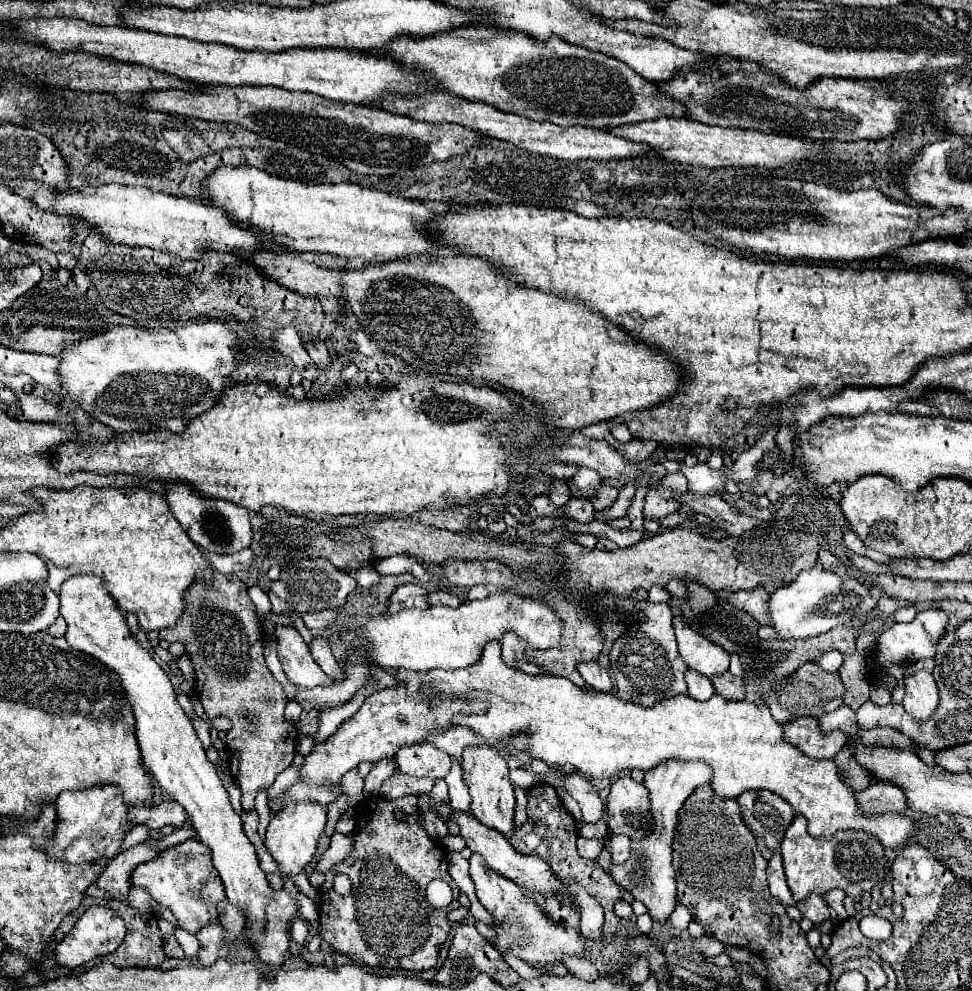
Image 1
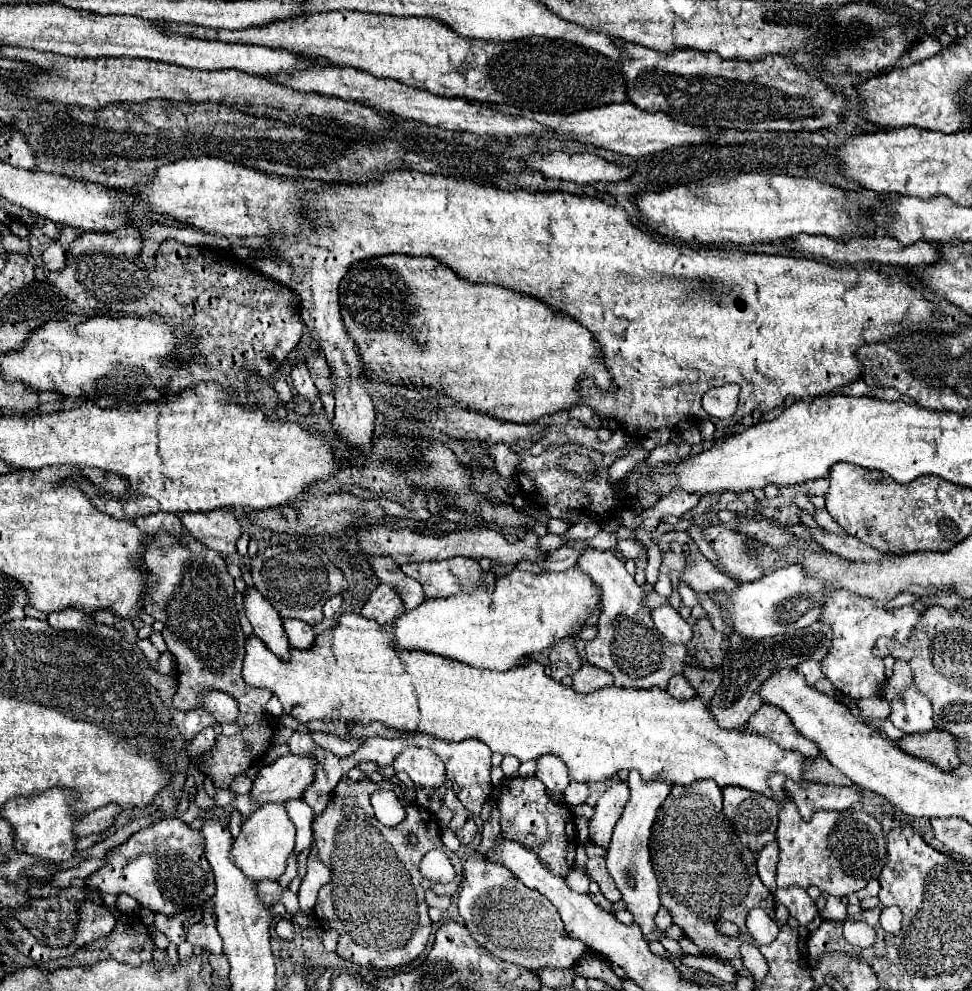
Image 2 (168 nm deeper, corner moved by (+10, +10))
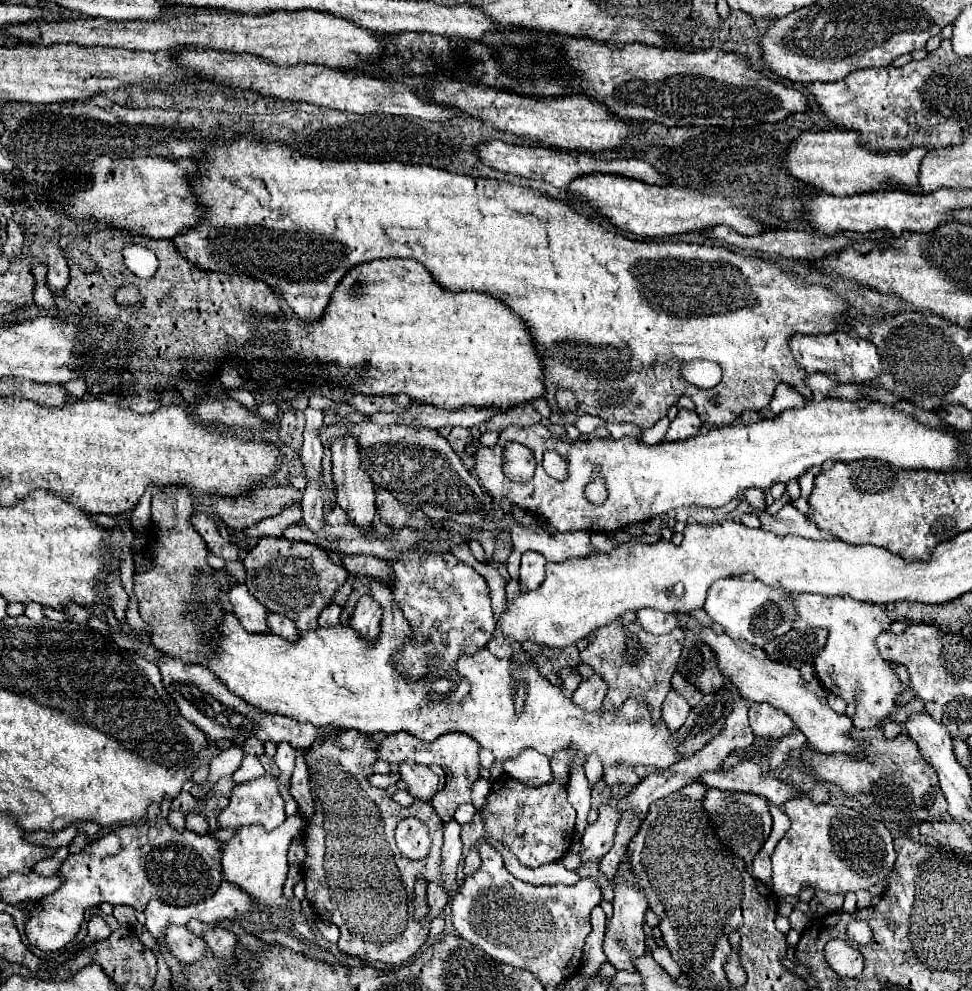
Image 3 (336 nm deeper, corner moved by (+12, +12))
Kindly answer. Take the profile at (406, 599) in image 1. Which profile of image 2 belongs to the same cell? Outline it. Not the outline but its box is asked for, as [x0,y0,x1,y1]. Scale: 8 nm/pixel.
[361,583,405,625]

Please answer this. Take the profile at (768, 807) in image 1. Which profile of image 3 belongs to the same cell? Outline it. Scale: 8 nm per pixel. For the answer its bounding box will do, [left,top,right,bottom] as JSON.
[705,789,771,865]

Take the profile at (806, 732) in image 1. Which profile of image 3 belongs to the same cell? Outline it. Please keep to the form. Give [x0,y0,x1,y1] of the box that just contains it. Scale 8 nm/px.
[749,703,793,741]

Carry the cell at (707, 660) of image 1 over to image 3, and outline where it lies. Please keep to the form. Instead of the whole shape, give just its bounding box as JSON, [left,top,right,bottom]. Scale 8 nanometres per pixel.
[637,609,677,635]

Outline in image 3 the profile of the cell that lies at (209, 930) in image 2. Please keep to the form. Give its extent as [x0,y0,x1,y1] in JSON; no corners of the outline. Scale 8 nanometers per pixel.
[163,927,207,965]

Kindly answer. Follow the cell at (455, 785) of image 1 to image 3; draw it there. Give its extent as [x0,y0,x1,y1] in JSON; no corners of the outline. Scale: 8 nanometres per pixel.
[441,821,461,895]

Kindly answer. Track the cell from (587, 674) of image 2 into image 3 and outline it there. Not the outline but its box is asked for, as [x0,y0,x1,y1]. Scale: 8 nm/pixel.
[573,675,607,713]

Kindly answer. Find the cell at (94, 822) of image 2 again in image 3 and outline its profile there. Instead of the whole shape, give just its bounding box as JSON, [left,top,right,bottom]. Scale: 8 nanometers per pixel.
[29,823,77,849]

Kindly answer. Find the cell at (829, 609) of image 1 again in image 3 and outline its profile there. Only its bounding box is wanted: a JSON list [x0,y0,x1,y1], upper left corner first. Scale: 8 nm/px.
[705,579,797,647]

